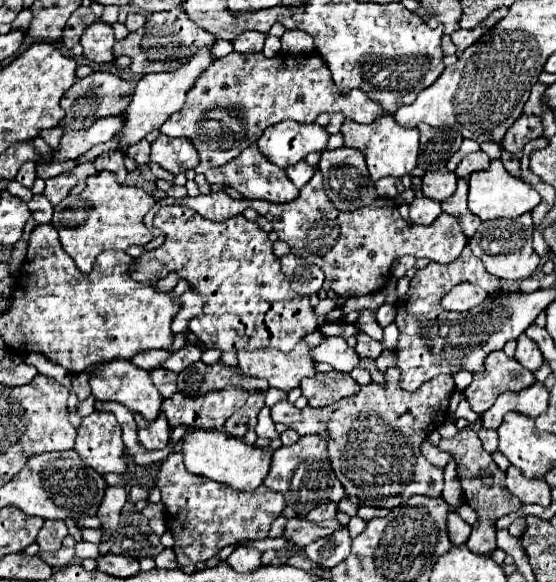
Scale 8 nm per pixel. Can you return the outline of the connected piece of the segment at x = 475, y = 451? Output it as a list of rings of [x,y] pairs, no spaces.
[[[471,428],[461,430],[455,438],[441,438],[439,446],[443,450],[447,450],[453,456],[453,460],[457,462],[457,476],[459,476],[465,500],[479,514],[479,522],[473,526],[473,532],[471,532],[471,536],[467,540],[467,546],[475,554],[489,556],[497,548],[495,546],[495,526],[493,526],[495,520],[499,520],[505,514],[511,514],[511,512],[519,510],[521,502],[515,500],[515,496],[511,496],[507,492],[505,472],[501,472],[497,468],[497,464],[493,462],[491,454],[487,454],[483,450],[483,444],[481,444],[479,436]]]

